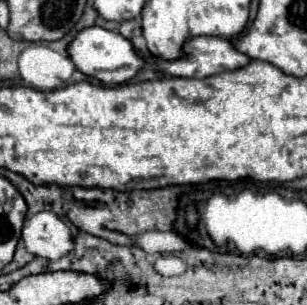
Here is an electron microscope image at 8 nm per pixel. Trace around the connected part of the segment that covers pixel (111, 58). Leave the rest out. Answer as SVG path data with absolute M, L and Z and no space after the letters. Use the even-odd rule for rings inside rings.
M96 25L86 27L76 33L72 43L68 45L68 57L72 59L76 69L80 69L84 75L94 77L106 85L118 85L132 79L144 65L142 59L134 55L134 47L126 37L122 37L120 33L112 33L102 27L96 27Z

